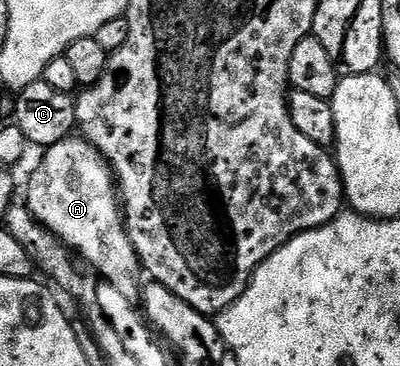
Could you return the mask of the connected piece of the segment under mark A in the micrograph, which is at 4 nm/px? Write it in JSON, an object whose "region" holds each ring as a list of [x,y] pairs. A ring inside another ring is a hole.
{"region":[[[81,136],[65,138],[43,154],[46,155],[35,168],[24,199],[31,216],[54,233],[101,281],[110,282],[124,296],[137,299],[144,271],[126,231],[120,190],[110,163]]]}

